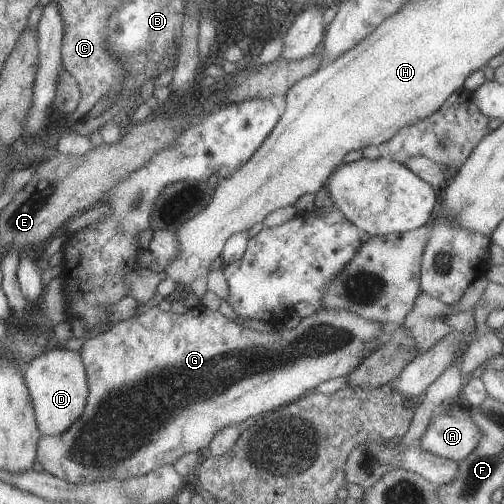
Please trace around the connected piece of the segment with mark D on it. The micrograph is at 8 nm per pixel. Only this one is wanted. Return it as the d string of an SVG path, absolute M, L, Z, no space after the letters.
M63 346L50 348L38 356L25 369L25 382L29 386L35 405L36 417L43 436L65 434L81 418L88 396L87 374L80 350L67 350Z

